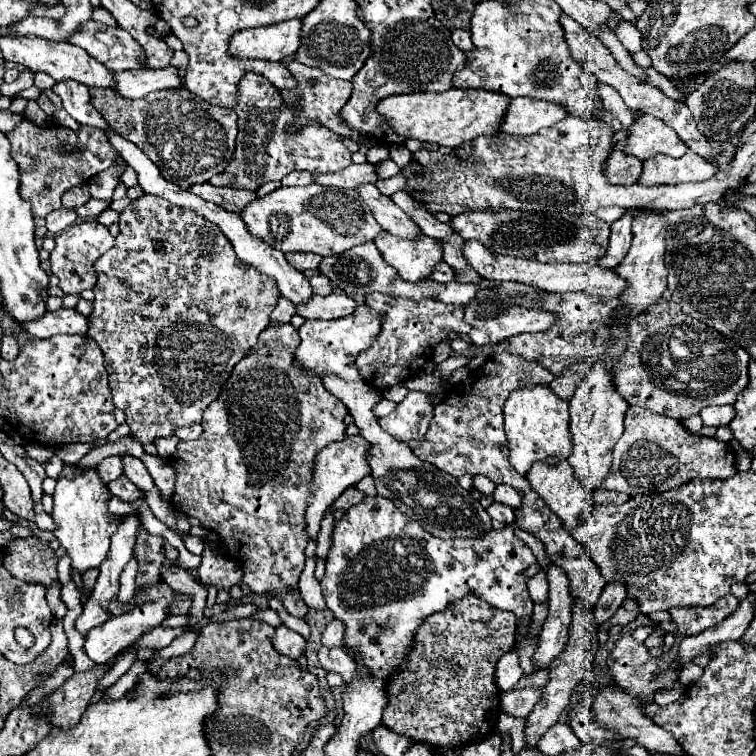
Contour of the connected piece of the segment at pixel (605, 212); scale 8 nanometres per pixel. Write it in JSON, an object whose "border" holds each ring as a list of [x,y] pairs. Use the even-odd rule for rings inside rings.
{"border":[[[603,207],[595,211],[595,215],[605,223],[615,223],[619,217],[623,217],[623,213],[627,213],[623,207]]]}

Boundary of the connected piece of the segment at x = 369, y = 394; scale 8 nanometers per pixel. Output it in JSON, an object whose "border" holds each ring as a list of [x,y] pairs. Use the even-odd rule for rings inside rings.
{"border":[[[321,377],[321,381],[325,389],[329,389],[329,393],[333,393],[337,399],[343,401],[343,405],[353,415],[355,425],[359,427],[359,435],[363,435],[365,441],[369,443],[367,461],[369,461],[371,477],[375,479],[375,487],[379,495],[393,501],[393,505],[399,507],[407,517],[411,517],[413,521],[423,525],[423,529],[427,529],[431,535],[441,539],[481,537],[485,531],[491,529],[491,517],[487,515],[487,511],[467,489],[459,487],[455,477],[435,469],[435,465],[427,461],[421,461],[419,457],[411,453],[409,445],[395,441],[389,433],[385,433],[379,427],[373,407],[383,399],[381,393],[373,391],[363,381],[349,383],[349,381],[343,381],[341,377]]]}

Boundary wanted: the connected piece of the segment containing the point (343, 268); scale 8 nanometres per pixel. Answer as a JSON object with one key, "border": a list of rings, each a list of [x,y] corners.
{"border":[[[371,241],[365,243],[365,245],[359,245],[355,249],[349,249],[347,253],[341,253],[341,255],[335,255],[335,257],[325,257],[319,265],[319,271],[333,283],[333,287],[337,287],[339,291],[343,291],[345,295],[349,295],[353,299],[361,299],[361,297],[367,297],[371,293],[383,293],[383,295],[389,295],[389,297],[403,297],[403,299],[413,299],[413,301],[433,297],[433,299],[443,301],[447,305],[467,307],[479,291],[495,287],[495,285],[491,285],[491,281],[483,281],[483,279],[479,283],[461,283],[461,281],[453,279],[445,285],[435,283],[429,277],[423,277],[419,281],[403,281],[399,277],[399,273],[395,273],[395,269],[391,269],[383,261],[381,253],[377,251],[375,243],[371,243]]]}

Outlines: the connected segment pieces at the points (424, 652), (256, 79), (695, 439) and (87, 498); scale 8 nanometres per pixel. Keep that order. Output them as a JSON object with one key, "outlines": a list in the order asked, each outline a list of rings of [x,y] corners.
{"outlines":[[[[467,595],[447,609],[433,613],[423,621],[415,635],[415,645],[407,657],[405,671],[389,683],[389,705],[383,711],[383,725],[395,733],[411,737],[415,743],[429,743],[433,751],[465,747],[485,739],[497,725],[499,689],[495,685],[497,659],[515,647],[517,619],[509,611],[485,605],[479,597]]],[[[247,73],[241,79],[239,103],[235,105],[235,113],[239,115],[237,147],[229,167],[209,181],[215,187],[235,187],[255,191],[267,181],[281,181],[291,171],[335,173],[351,165],[351,153],[343,145],[343,141],[329,129],[321,127],[319,123],[305,125],[295,135],[287,133],[287,125],[295,117],[295,113],[293,109],[283,105],[279,89],[275,89],[265,77],[257,73]]],[[[629,407],[625,433],[613,449],[613,465],[603,487],[633,495],[651,495],[675,489],[691,479],[727,479],[735,475],[735,453],[715,437],[689,433],[679,421],[661,417],[643,407]]],[[[65,463],[61,475],[57,477],[57,487],[53,493],[55,507],[53,507],[51,517],[57,523],[55,535],[61,543],[61,547],[71,557],[71,567],[77,569],[79,573],[99,567],[107,557],[111,533],[115,533],[115,529],[117,529],[115,521],[111,521],[109,511],[107,511],[109,499],[111,499],[111,491],[109,491],[107,483],[99,481],[97,467],[81,469],[77,463],[75,465]]]]}

